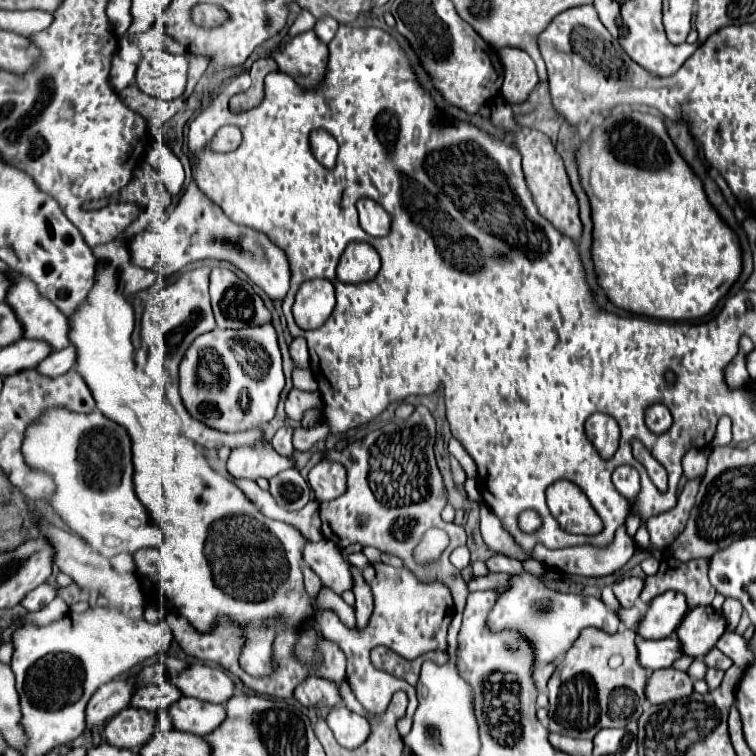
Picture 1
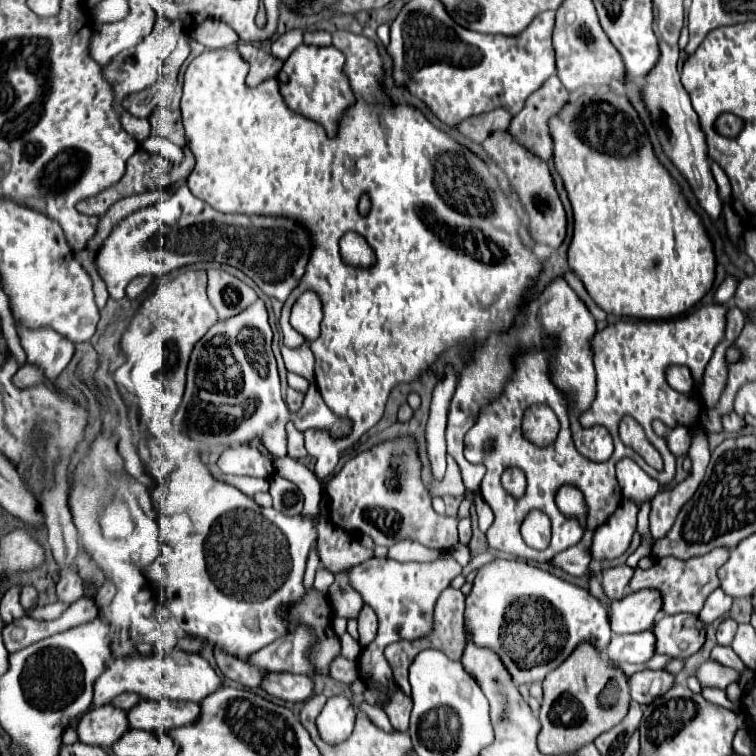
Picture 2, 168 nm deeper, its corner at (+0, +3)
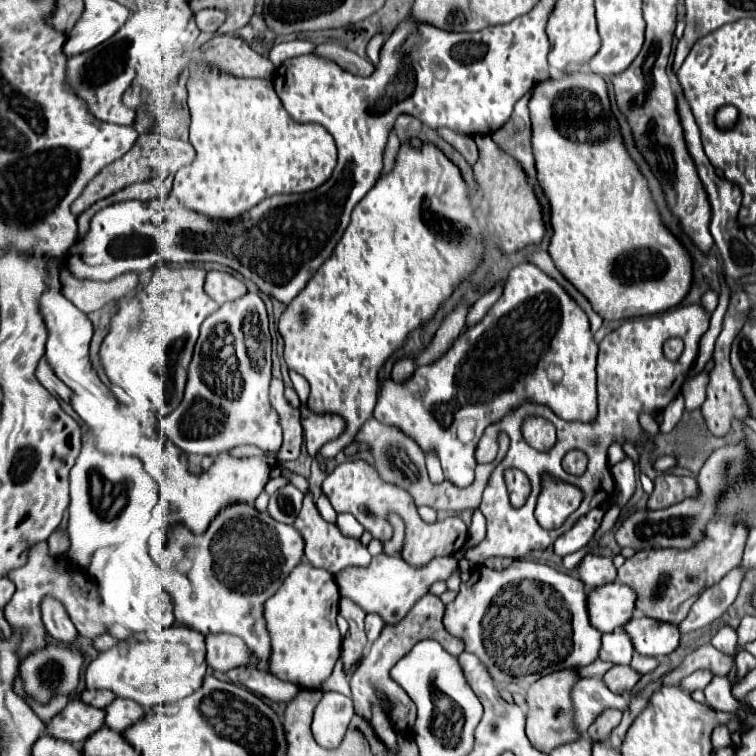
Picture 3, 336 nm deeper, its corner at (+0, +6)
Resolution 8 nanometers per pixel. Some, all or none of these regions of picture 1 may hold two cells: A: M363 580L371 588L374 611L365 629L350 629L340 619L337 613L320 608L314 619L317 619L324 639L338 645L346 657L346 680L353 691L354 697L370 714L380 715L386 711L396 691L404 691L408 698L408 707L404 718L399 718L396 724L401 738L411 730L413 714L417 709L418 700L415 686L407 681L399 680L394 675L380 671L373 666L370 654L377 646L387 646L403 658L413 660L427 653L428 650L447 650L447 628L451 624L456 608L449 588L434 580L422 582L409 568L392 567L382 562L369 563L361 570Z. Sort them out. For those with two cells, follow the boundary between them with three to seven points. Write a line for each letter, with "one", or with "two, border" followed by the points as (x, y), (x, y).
A: one

